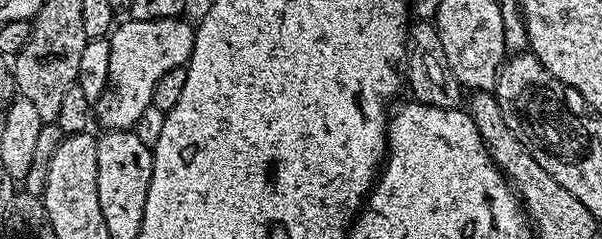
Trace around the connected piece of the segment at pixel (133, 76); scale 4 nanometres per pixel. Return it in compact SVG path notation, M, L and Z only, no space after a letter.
M166 17L161 20L136 21L128 18L117 23L110 33L110 74L104 93L94 102L94 120L101 124L101 129L110 132L126 132L135 129L138 118L152 105L154 85L166 70L183 68L192 57L192 47L196 37L193 25L184 18Z

